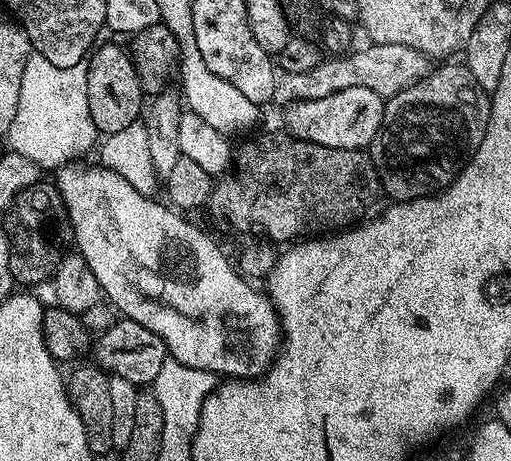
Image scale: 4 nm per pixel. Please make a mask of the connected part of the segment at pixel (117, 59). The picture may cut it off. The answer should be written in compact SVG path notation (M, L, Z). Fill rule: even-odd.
M103 44L90 53L87 64L87 97L89 114L93 118L96 133L109 137L136 123L144 111L145 93L137 78L137 70L131 61L131 53L119 44Z

